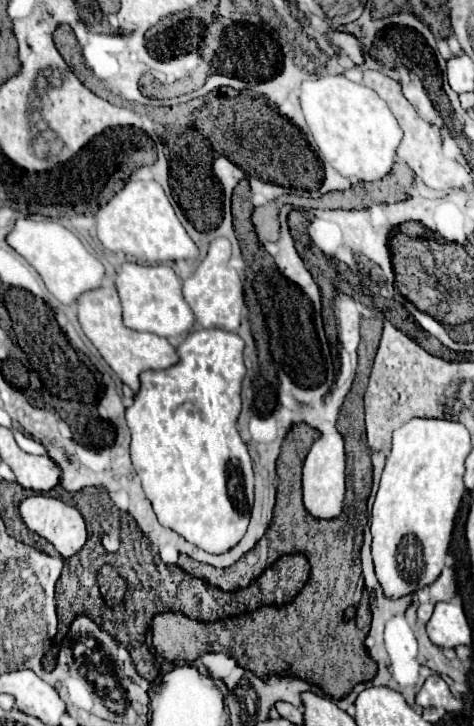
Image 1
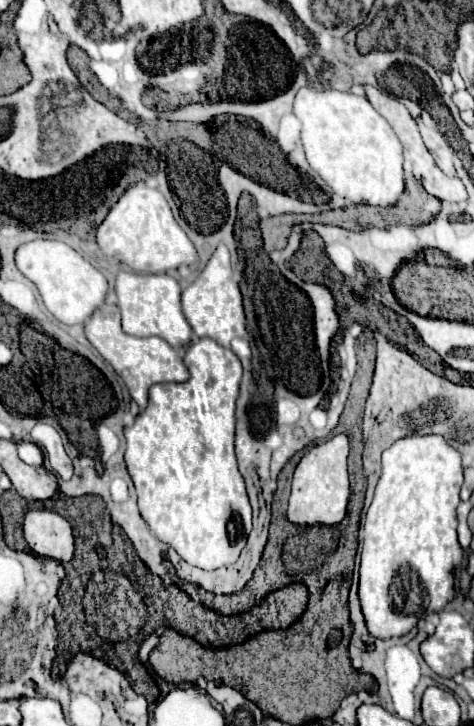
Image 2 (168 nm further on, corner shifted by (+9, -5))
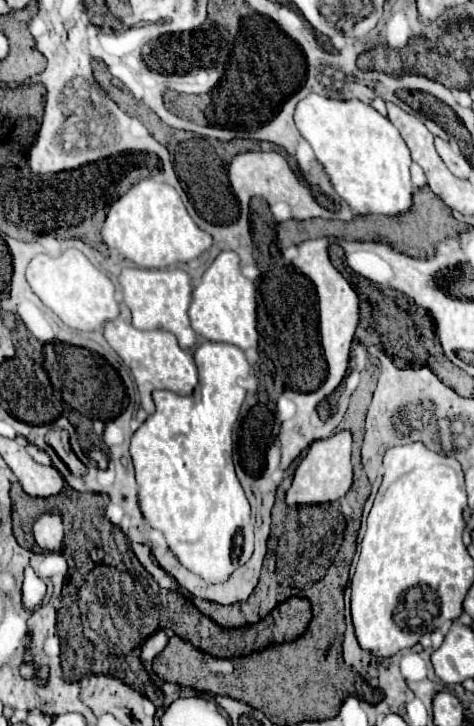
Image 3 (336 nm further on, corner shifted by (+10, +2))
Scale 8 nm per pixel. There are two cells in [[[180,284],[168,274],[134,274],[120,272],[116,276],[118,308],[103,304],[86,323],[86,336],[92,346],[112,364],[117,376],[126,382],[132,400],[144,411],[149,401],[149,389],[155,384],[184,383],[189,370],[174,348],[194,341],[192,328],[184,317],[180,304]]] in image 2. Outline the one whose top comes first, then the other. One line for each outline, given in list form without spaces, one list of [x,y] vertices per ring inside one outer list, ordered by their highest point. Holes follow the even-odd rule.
[[[120,272],[116,276],[116,294],[118,294],[118,308],[121,312],[121,326],[124,332],[134,337],[160,337],[173,348],[188,346],[190,340],[194,341],[194,335],[184,317],[180,292],[182,288],[178,280],[168,274]]]
[[[103,304],[93,312],[86,323],[86,336],[92,346],[112,364],[117,376],[126,382],[132,400],[144,411],[149,401],[149,389],[155,384],[184,383],[189,380],[189,370],[178,352],[160,337],[134,337],[121,326],[121,312],[112,304]]]

